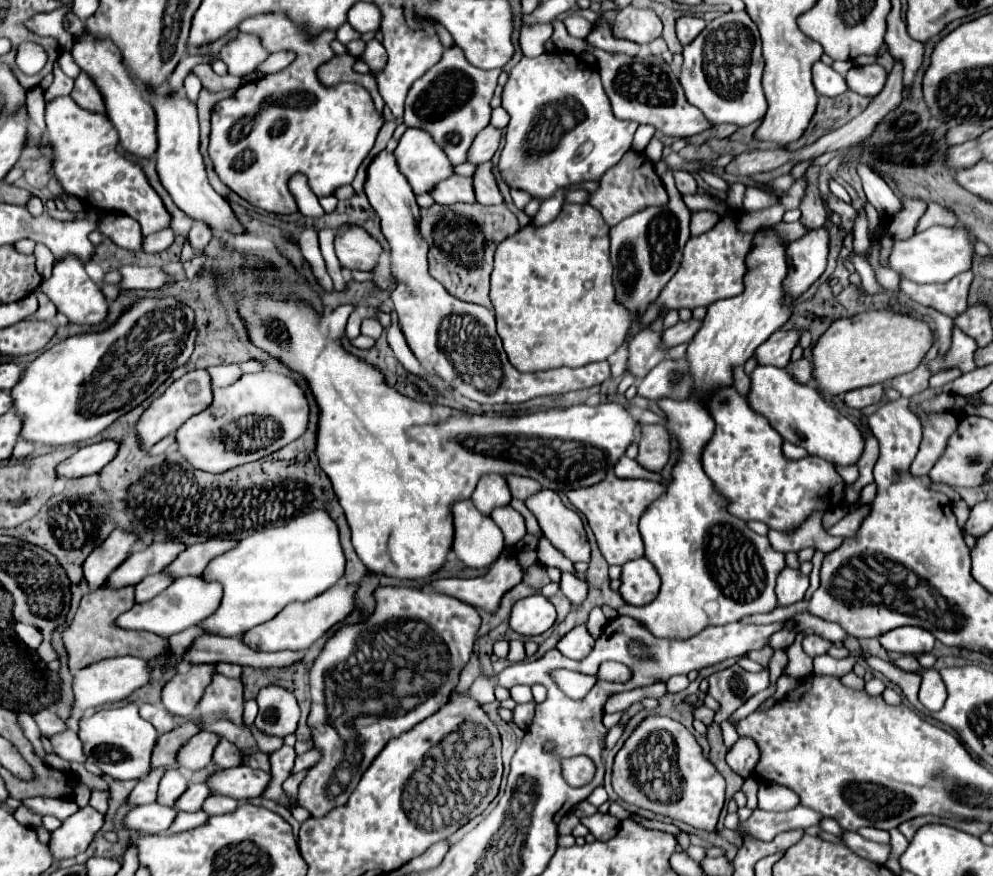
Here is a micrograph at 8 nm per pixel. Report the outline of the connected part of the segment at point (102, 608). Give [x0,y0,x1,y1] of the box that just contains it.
[62,587,166,673]

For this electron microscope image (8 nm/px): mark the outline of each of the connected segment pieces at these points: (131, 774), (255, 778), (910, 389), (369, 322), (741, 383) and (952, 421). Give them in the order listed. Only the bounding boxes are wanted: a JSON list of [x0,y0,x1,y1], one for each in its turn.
[[78,703,158,779],[206,765,270,801],[892,345,936,399],[362,319,384,339],[734,367,750,395],[912,413,958,475]]

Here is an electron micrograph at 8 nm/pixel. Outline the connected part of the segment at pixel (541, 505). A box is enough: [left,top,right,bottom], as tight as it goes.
[526,489,590,563]

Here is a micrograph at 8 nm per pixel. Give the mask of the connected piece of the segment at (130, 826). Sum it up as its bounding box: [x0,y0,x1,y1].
[122,803,176,835]

